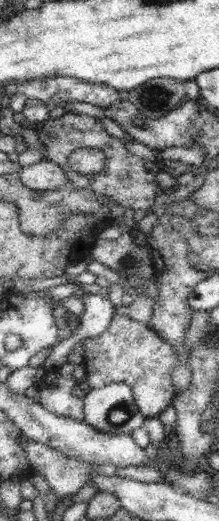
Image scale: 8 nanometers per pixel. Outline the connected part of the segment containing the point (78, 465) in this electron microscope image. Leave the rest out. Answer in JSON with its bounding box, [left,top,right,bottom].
[17,436,115,496]

